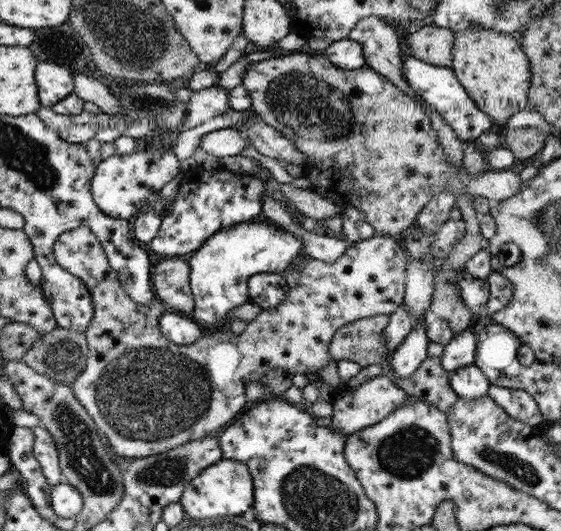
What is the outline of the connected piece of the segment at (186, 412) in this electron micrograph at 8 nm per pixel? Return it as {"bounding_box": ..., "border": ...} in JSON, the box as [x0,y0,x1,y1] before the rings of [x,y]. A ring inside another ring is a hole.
{"bounding_box":[55,228,408,460],"border":[[[90,228],[64,232],[57,240],[55,253],[61,267],[84,281],[93,295],[93,322],[84,332],[89,356],[84,370],[72,382],[73,391],[106,435],[114,452],[131,460],[180,447],[189,440],[226,428],[243,413],[244,378],[246,382],[259,381],[266,372],[276,368],[290,376],[319,373],[333,360],[329,345],[338,328],[368,316],[390,315],[403,304],[408,264],[407,252],[399,238],[382,235],[352,244],[343,256],[331,263],[310,258],[301,271],[300,284],[289,288],[278,306],[262,309],[240,334],[222,330],[201,336],[197,344],[178,345],[161,332],[164,306],[154,300],[150,306],[138,305],[125,292],[117,273],[109,265],[108,254]]]}

